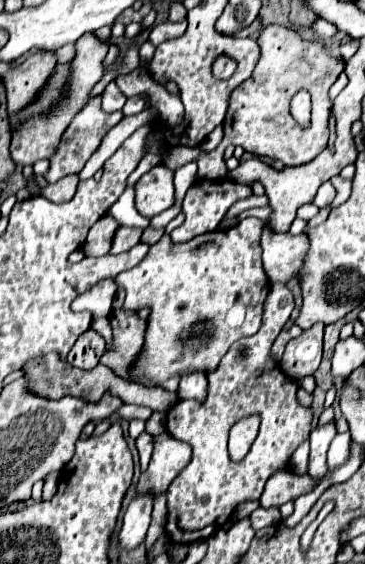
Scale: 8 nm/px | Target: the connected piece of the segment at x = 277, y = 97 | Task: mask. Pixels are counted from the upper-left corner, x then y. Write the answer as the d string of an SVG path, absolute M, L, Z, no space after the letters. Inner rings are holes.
M268 25L262 31L258 43L262 47L260 61L252 77L246 79L246 83L242 83L230 99L230 107L224 119L222 143L214 151L200 153L196 159L198 177L202 179L224 179L228 175L224 161L224 151L228 145L242 145L246 151L256 155L268 155L282 161L286 167L312 161L328 145L328 115L332 107L328 99L328 89L336 81L338 73L342 73L344 61L328 55L322 41L304 41L298 33L280 25ZM302 87L308 89L312 95L310 129L302 129L288 111L290 97Z

